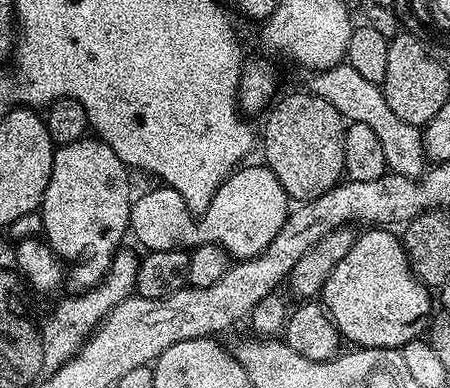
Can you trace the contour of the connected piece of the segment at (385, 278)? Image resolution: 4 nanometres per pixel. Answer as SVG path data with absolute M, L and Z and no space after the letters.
M371 226L360 231L355 237L353 250L337 262L333 274L329 274L329 282L325 282L321 293L321 304L331 315L335 328L339 331L348 345L360 348L397 348L411 340L420 339L426 333L427 326L431 322L433 307L431 308L431 296L426 284L422 284L415 271L411 269L411 263L407 257L407 251L403 248L402 239L395 236L394 231L383 226Z

